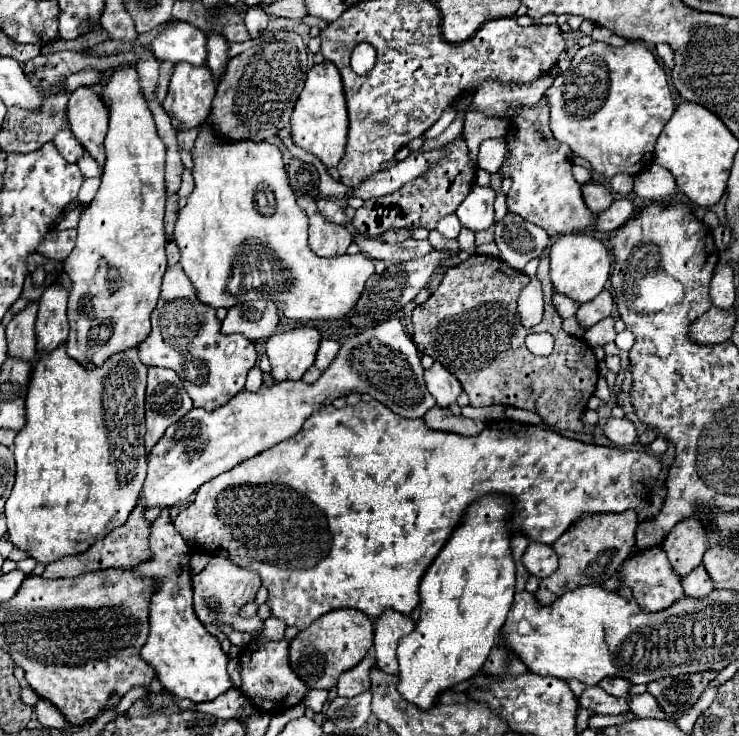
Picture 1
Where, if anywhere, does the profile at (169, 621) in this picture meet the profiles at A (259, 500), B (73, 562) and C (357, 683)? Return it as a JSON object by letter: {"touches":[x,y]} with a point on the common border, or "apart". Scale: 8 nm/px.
{"A":{"touches":[179,532]},"B":{"touches":[148,548]},"C":"apart"}

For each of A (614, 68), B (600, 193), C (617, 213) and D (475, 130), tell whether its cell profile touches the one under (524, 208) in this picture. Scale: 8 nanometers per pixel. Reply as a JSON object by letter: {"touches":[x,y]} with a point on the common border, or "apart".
{"A":{"touches":[551,128]},"B":{"touches":[584,201]},"C":{"touches":[594,221]},"D":{"touches":[509,126]}}

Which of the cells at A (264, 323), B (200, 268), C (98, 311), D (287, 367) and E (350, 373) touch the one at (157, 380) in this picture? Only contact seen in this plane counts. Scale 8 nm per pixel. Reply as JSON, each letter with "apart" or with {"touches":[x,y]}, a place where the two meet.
{"A":"apart","B":"apart","C":"apart","D":"apart","E":{"touches":[168,427]}}

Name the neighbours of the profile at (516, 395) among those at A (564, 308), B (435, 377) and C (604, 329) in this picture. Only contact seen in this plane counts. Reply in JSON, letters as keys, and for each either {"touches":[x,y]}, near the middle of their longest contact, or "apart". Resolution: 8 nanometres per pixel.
{"A":{"touches":[554,307]},"B":{"touches":[451,373]},"C":{"touches":[587,342]}}

